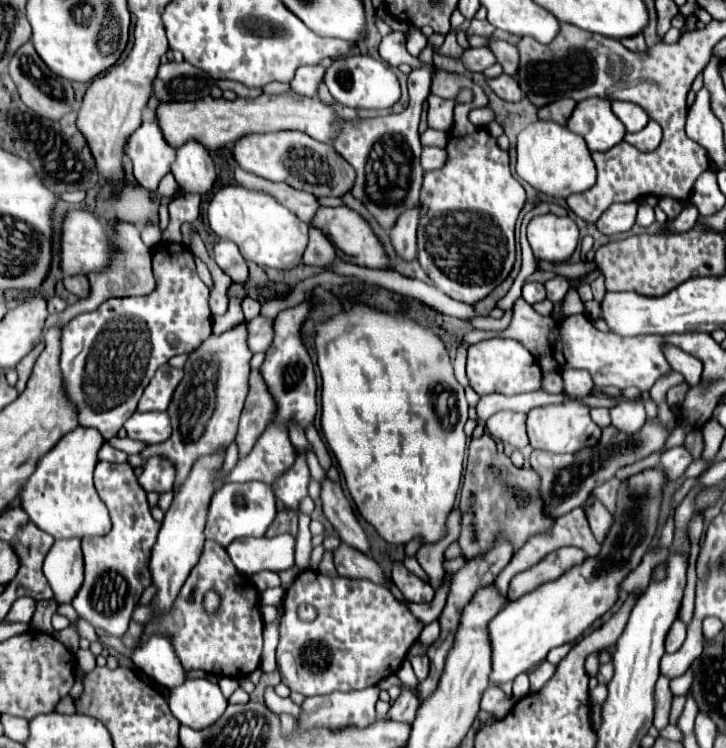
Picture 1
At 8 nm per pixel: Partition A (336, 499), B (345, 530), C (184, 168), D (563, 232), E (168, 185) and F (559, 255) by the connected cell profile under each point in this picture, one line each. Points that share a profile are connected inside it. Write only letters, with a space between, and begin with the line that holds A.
A B
C
D F
E

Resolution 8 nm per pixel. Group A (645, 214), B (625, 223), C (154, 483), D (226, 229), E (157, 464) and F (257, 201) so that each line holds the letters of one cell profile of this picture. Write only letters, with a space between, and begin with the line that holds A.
A
B
C E
D F

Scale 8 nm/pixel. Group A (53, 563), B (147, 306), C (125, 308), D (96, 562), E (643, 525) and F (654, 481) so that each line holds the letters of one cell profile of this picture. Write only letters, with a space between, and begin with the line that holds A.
A
B C
D
E F

